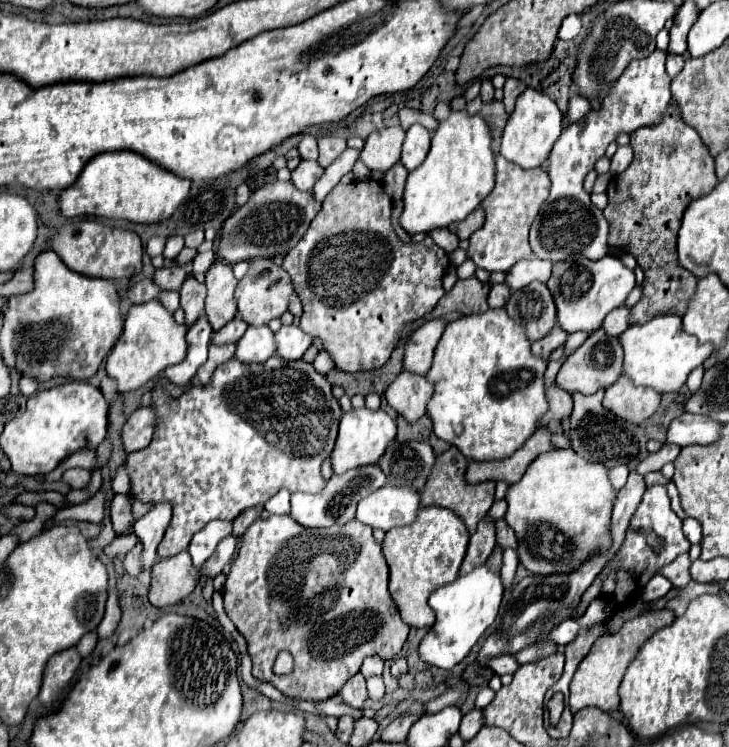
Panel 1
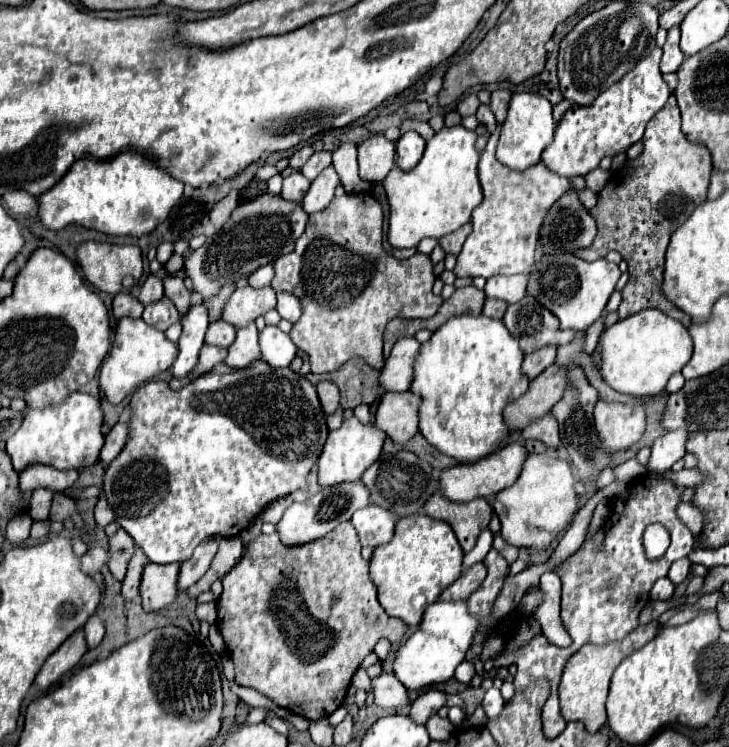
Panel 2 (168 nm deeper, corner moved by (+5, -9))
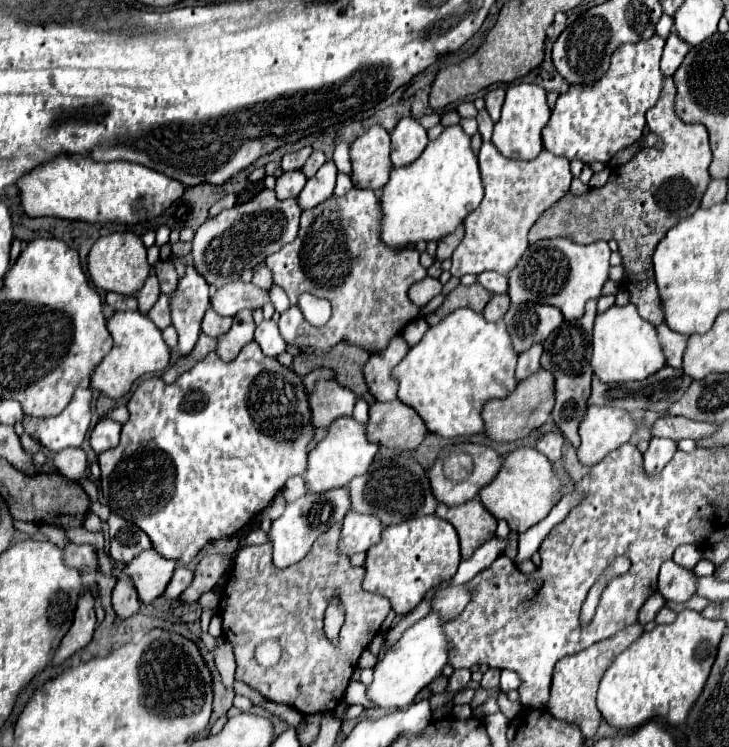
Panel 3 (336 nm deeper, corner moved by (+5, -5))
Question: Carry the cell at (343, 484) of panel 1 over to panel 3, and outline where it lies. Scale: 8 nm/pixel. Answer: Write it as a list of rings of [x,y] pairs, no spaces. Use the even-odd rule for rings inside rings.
[[[334,488],[322,494],[306,494],[294,502],[290,502],[284,510],[284,514],[272,522],[272,528],[268,532],[268,538],[274,544],[274,564],[278,568],[286,568],[296,564],[306,556],[306,552],[312,548],[314,540],[328,530],[328,526],[342,522],[346,512],[350,510],[350,492],[348,488]]]

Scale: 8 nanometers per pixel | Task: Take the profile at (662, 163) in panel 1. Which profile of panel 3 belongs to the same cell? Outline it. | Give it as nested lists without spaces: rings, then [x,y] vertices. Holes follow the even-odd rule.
[[[666,78],[658,104],[646,112],[650,132],[662,138],[660,148],[652,146],[640,150],[630,162],[612,172],[604,188],[592,188],[578,198],[570,192],[564,194],[530,228],[530,244],[560,236],[578,244],[616,240],[626,270],[622,288],[630,294],[630,302],[638,308],[640,316],[656,326],[664,322],[664,308],[654,282],[652,254],[662,236],[700,206],[700,198],[710,182],[708,166],[712,160],[706,128],[702,124],[682,122],[674,110],[674,98],[674,82],[672,78]]]

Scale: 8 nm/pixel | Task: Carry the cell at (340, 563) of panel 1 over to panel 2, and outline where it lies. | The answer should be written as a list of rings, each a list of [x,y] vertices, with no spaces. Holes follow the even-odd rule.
[[[342,522],[342,526],[336,526],[330,534],[326,534],[324,538],[316,540],[316,542],[310,542],[306,546],[294,546],[294,548],[286,548],[280,538],[278,538],[278,532],[266,536],[266,534],[260,534],[254,542],[250,542],[240,558],[240,562],[234,566],[234,570],[230,570],[226,576],[224,576],[224,594],[220,596],[220,600],[216,602],[218,604],[218,630],[220,634],[224,636],[224,642],[226,642],[226,648],[230,652],[230,660],[234,662],[234,670],[236,670],[236,684],[238,686],[246,686],[246,688],[254,688],[258,692],[262,692],[264,696],[268,696],[274,704],[286,708],[288,712],[296,714],[296,716],[304,716],[308,720],[320,720],[320,718],[328,718],[336,708],[340,708],[344,704],[344,698],[346,698],[346,692],[348,692],[348,686],[350,686],[350,680],[352,680],[352,674],[358,670],[360,662],[374,650],[376,642],[380,638],[388,638],[390,642],[402,642],[404,638],[404,630],[406,630],[406,624],[400,620],[400,618],[392,618],[384,612],[384,608],[380,606],[378,602],[378,596],[376,596],[376,588],[374,584],[370,582],[370,576],[368,576],[368,562],[360,556],[360,542],[358,542],[358,536],[356,536],[356,530],[350,522]]]

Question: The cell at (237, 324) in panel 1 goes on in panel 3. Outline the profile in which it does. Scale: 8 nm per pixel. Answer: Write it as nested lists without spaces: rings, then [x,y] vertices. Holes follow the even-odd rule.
[[[208,308],[204,320],[202,320],[202,332],[212,336],[212,338],[218,338],[222,334],[226,334],[232,326],[232,318],[222,318],[220,314],[216,314],[212,308]]]

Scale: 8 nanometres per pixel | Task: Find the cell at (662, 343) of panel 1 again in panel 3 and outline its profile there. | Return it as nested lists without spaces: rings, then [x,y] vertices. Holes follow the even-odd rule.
[[[634,304],[612,306],[604,314],[598,314],[594,324],[592,346],[592,370],[602,382],[646,380],[648,376],[656,374],[662,366],[666,366],[666,356],[658,340],[656,326],[644,320]]]

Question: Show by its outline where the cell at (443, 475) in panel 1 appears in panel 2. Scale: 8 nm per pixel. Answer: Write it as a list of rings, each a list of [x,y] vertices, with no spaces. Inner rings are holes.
[[[440,490],[434,492],[434,496],[426,502],[424,510],[428,516],[436,520],[444,520],[452,526],[464,552],[470,552],[476,546],[480,532],[488,528],[492,518],[492,506],[484,498],[458,504],[458,502],[446,500],[440,494]]]

